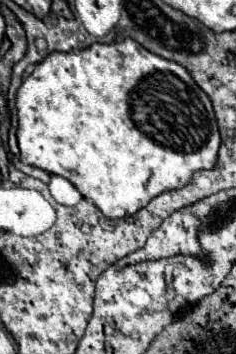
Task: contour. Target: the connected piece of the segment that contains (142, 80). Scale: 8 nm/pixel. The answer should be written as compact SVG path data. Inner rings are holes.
M129 37L117 43L93 43L91 47L81 49L81 51L69 51L69 53L53 51L51 55L47 55L47 59L43 59L33 69L33 73L23 79L17 91L17 117L19 117L17 139L19 139L19 151L21 151L23 163L39 167L51 175L61 175L69 179L81 191L81 195L85 199L91 199L101 209L101 213L109 219L121 219L121 217L135 215L159 193L185 187L195 171L213 169L217 161L217 151L219 151L219 129L217 129L213 105L207 93L193 81L193 77L189 75L185 67L147 51L141 43Z

